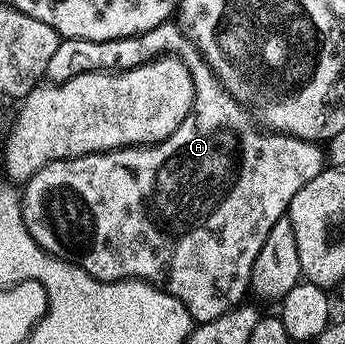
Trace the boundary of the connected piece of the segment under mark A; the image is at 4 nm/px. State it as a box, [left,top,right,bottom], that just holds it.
[20,70,324,324]

